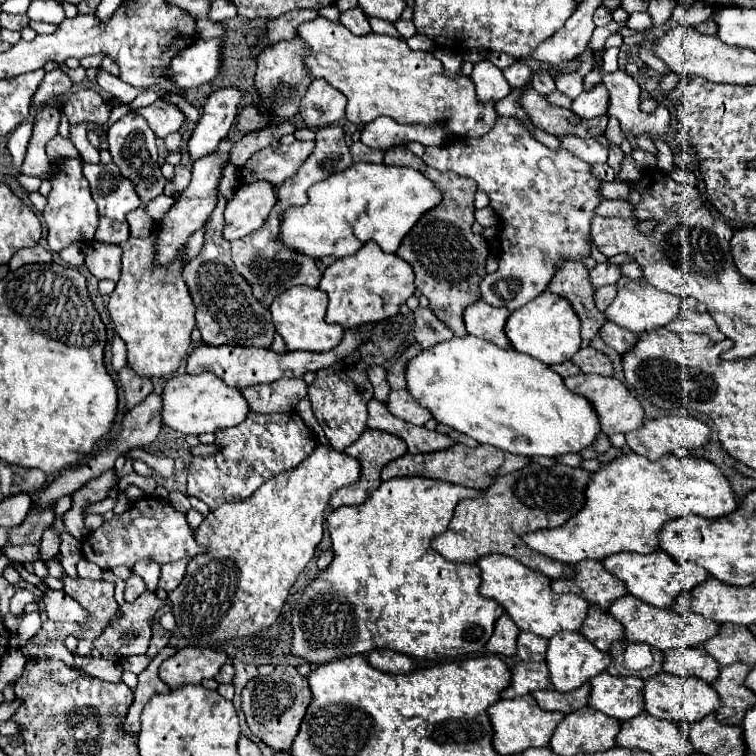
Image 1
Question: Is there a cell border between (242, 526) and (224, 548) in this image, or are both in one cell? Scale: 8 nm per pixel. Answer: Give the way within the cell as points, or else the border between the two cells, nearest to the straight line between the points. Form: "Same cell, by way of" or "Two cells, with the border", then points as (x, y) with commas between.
Same cell, by way of (223, 547)

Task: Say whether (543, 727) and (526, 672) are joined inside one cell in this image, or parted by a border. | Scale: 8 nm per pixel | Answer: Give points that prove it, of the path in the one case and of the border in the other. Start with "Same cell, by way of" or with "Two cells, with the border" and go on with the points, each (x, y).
Two cells, with the border (501, 700), (515, 699), (515, 697), (522, 697), (526, 694), (533, 694)

